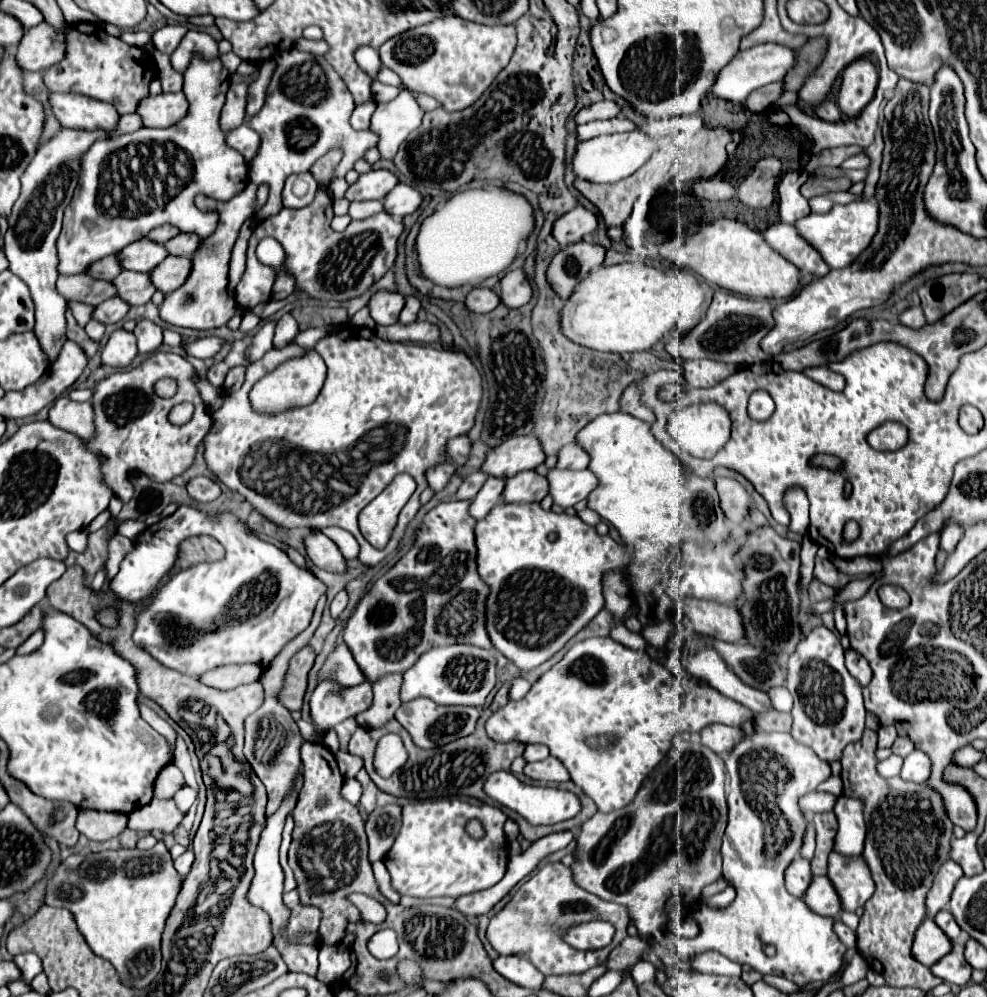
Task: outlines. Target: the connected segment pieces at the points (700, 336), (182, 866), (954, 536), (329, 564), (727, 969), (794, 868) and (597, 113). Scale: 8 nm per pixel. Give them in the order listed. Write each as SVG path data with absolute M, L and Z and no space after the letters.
M716 290L706 310L706 316L690 332L674 336L668 342L666 350L674 356L676 362L684 362L690 358L708 358L726 364L748 364L748 366L754 362L764 362L766 354L760 350L760 340L774 326L770 310L772 304L768 304L766 300L740 298L736 294Z
M186 850L180 858L176 858L176 860L174 860L174 868L178 870L178 874L180 874L180 876L186 876L186 874L190 872L192 862L194 862L194 852L192 852L192 850Z
M946 528L946 530L942 530L942 534L940 534L940 550L944 550L946 554L954 552L962 532L964 532L962 528Z
M312 532L304 538L304 546L306 546L306 558L322 570L328 572L344 572L346 570L346 562L338 550L338 546L324 534L320 532Z
M702 952L696 954L688 960L688 964L698 970L698 972L708 972L708 974L724 974L724 976L740 976L742 968L728 960L726 956L718 954L718 952Z
M802 856L794 858L786 872L784 872L784 878L786 878L786 890L792 894L792 896L802 896L802 892L808 888L810 884L810 878L812 878L812 872L810 872L810 862L804 860Z
M596 102L596 104L590 104L590 106L582 108L580 112L576 112L574 122L584 124L584 122L590 122L590 120L612 118L612 116L618 116L618 112L620 112L620 108L614 102Z

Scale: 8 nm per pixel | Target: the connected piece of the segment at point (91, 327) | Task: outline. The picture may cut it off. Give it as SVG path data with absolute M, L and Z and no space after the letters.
M92 320L84 330L86 330L86 334L90 336L90 340L94 340L94 342L102 342L106 326L104 326L104 324L100 324L100 322L94 322L94 320Z

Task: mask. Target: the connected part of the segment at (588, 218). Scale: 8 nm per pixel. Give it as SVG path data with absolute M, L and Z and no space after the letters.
M582 206L572 208L570 212L562 214L552 224L552 236L558 240L560 246L574 244L574 242L582 240L584 236L592 234L594 230L596 230L596 216Z

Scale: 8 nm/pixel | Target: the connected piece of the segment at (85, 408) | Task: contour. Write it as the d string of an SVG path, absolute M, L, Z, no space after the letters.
M62 396L48 410L48 422L56 428L78 434L80 438L90 438L94 434L90 402L72 402Z

